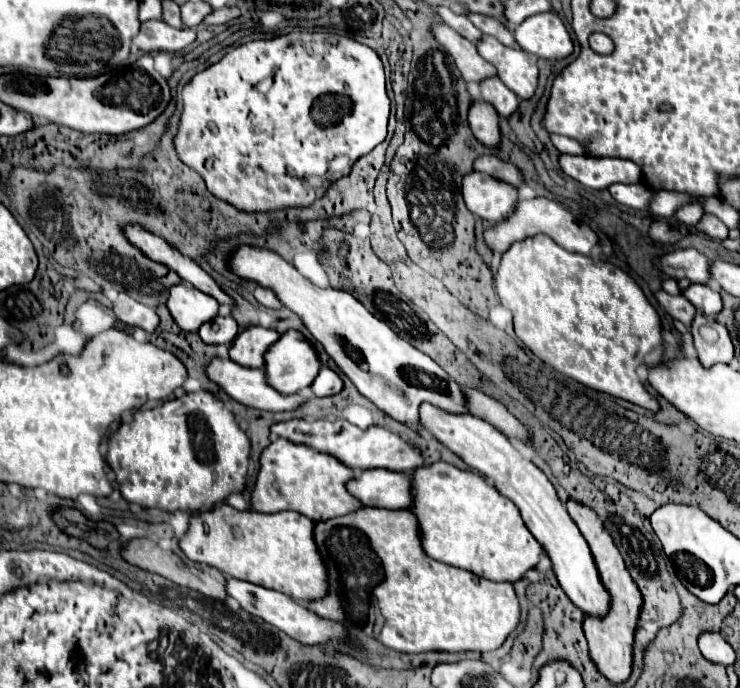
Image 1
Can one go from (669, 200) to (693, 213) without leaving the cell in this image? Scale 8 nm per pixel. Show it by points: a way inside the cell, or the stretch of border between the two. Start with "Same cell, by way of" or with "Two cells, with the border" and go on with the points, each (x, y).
Two cells, with the border (674, 221), (675, 213), (679, 209), (681, 209), (682, 206), (691, 204), (692, 202), (696, 201)

